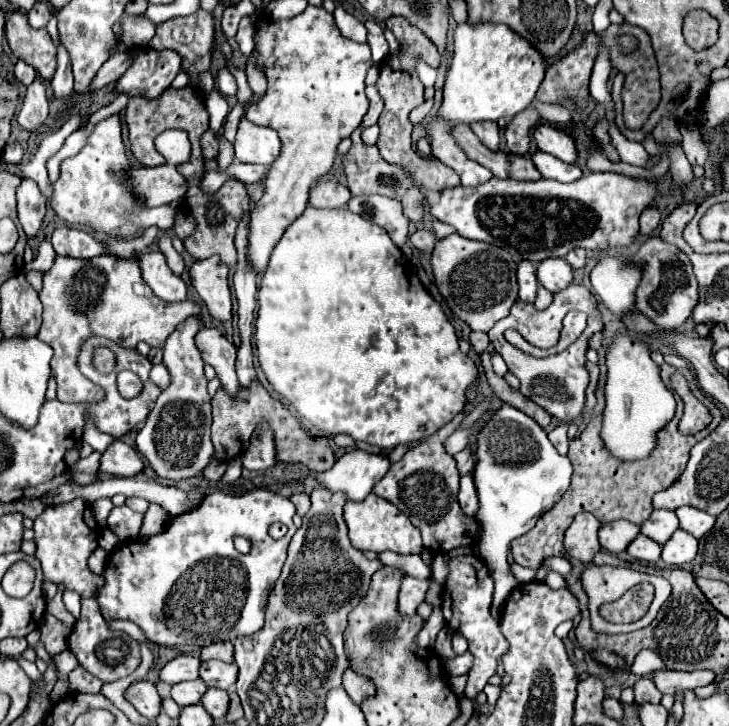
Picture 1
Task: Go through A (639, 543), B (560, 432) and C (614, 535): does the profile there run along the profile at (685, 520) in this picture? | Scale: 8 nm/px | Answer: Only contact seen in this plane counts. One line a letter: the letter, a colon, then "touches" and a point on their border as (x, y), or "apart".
A: apart
B: apart
C: apart

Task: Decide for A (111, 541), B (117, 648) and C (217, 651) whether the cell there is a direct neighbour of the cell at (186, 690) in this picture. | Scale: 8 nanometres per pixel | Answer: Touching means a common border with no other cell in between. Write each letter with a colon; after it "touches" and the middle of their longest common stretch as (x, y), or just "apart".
A: apart
B: apart
C: apart

